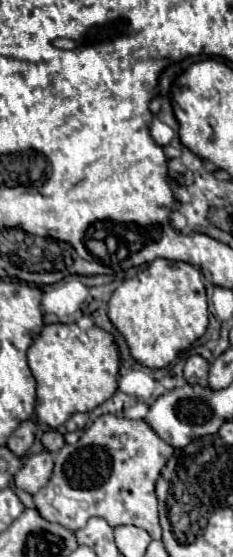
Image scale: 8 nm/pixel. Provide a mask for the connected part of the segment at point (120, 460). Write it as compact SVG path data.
M104 414L82 432L76 444L64 444L54 454L54 472L50 482L32 496L34 506L42 518L62 524L68 530L78 530L92 516L100 516L112 528L132 524L160 540L162 530L158 524L154 482L170 454L174 454L174 448L162 442L144 420Z

